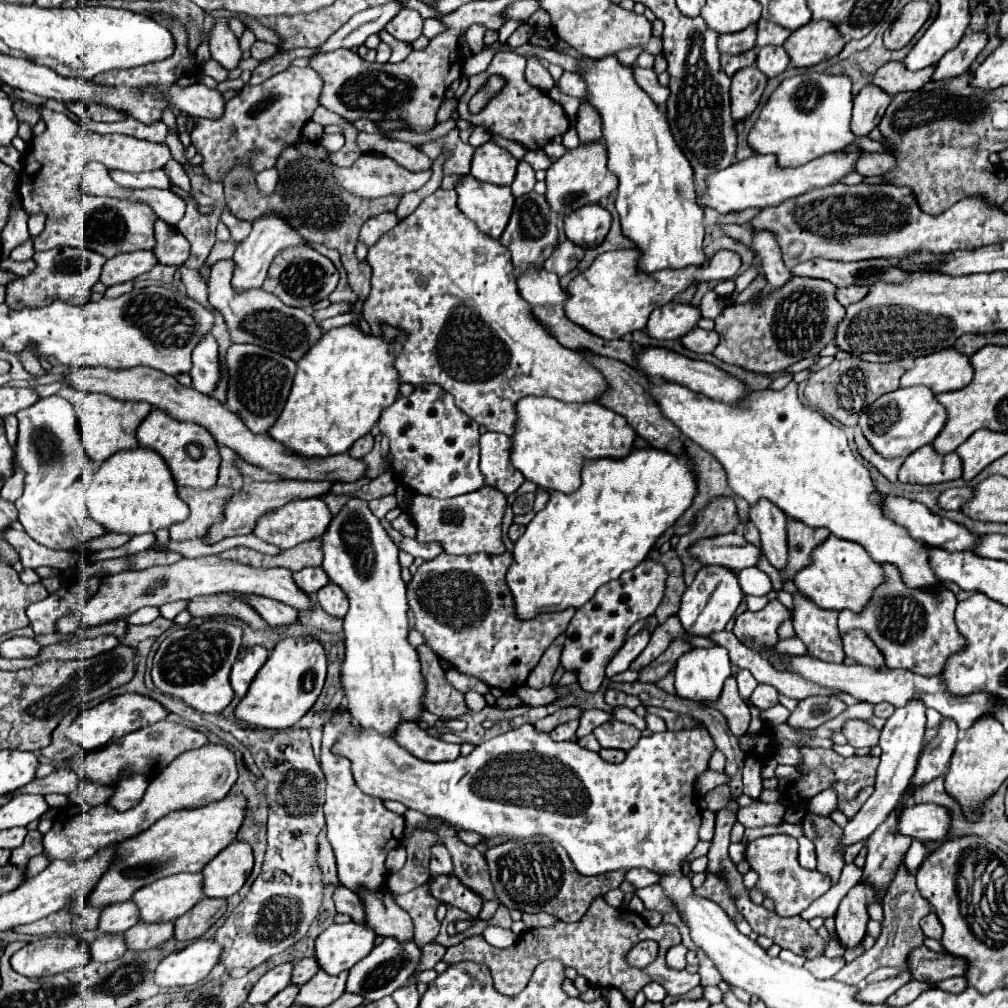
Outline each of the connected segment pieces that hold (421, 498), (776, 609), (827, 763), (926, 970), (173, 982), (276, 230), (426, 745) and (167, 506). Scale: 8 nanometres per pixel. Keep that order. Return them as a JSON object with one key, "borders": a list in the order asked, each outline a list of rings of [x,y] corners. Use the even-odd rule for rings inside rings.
{"borders":[[[[489,485],[473,493],[465,493],[461,497],[451,499],[433,499],[419,493],[413,493],[407,499],[407,513],[417,527],[417,541],[429,543],[439,541],[445,547],[445,553],[453,555],[473,555],[473,553],[489,553],[499,555],[505,551],[501,539],[501,519],[507,507],[507,497]]],[[[773,599],[757,613],[753,613],[753,611],[741,613],[735,621],[733,633],[743,643],[775,645],[779,641],[777,629],[787,619],[791,619],[791,611],[785,605],[781,605],[777,599]]],[[[803,747],[801,749],[801,763],[797,765],[797,769],[807,769],[807,773],[801,773],[797,781],[793,781],[787,789],[787,801],[793,805],[799,805],[811,797],[815,797],[817,793],[821,793],[823,789],[833,787],[837,791],[839,801],[853,801],[861,789],[869,787],[875,783],[875,769],[879,765],[879,759],[873,755],[863,755],[863,757],[841,757],[839,753],[835,753],[833,749],[819,749],[819,747]]],[[[927,947],[915,949],[909,957],[909,965],[913,979],[919,981],[943,981],[965,973],[965,961],[957,961],[957,957],[949,957],[947,953],[933,953]]],[[[197,939],[185,949],[167,955],[155,969],[155,983],[159,987],[185,987],[203,981],[219,963],[221,947],[215,941]]],[[[267,213],[265,217],[251,221],[251,233],[241,243],[237,243],[237,249],[233,255],[233,261],[237,263],[237,271],[233,275],[233,287],[239,291],[261,287],[273,257],[281,253],[283,249],[297,247],[297,245],[305,245],[305,237],[289,221],[285,221],[285,217],[281,217],[279,213]]],[[[401,721],[401,725],[393,731],[393,739],[423,761],[453,761],[461,753],[459,745],[431,737],[415,721]]],[[[143,447],[115,453],[105,463],[101,463],[99,471],[93,468],[91,475],[83,475],[73,483],[73,487],[65,489],[69,515],[91,517],[109,533],[155,533],[157,529],[169,529],[171,525],[189,517],[189,507],[179,499],[169,467],[165,461],[161,461],[161,455]]]]}

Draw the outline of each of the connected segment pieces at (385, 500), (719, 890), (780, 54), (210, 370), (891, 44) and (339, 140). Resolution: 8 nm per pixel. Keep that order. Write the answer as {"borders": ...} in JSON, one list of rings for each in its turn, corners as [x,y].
{"borders":[[[[394,494],[369,501],[369,508],[378,519],[384,518],[385,515],[396,506],[397,501]]],[[[707,873],[705,883],[703,883],[695,893],[697,893],[697,895],[701,895],[701,897],[707,897],[707,899],[711,899],[711,901],[715,901],[717,905],[721,905],[721,907],[723,907],[723,911],[725,911],[725,913],[735,921],[737,929],[739,929],[743,935],[749,935],[749,933],[751,933],[749,923],[747,923],[747,921],[745,921],[745,917],[737,911],[735,901],[733,901],[733,897],[729,895],[728,885],[725,883],[725,879],[721,879],[721,877],[717,877],[717,875]]],[[[763,47],[757,55],[757,61],[755,61],[757,69],[761,73],[765,73],[767,77],[777,77],[779,73],[783,73],[789,65],[789,57],[785,53],[783,47]]],[[[211,333],[201,339],[201,345],[193,349],[193,387],[201,393],[211,393],[219,381],[219,359],[217,359],[217,341]]],[[[909,1],[901,15],[893,21],[891,29],[883,35],[883,43],[887,49],[903,49],[913,35],[923,27],[929,17],[929,3],[927,1]]],[[[325,133],[319,139],[319,143],[325,145],[329,151],[339,151],[345,145],[345,137],[343,137],[343,133]]]]}

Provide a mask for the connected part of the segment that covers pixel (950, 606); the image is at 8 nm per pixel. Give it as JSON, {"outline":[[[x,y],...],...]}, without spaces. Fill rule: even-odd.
{"outline":[[[895,565],[881,567],[885,573],[885,581],[875,589],[873,599],[861,613],[853,613],[847,609],[839,613],[839,633],[845,635],[849,629],[863,629],[885,655],[887,667],[913,669],[913,673],[921,675],[939,675],[947,657],[957,653],[965,645],[965,639],[959,635],[953,621],[957,605],[953,591],[943,583],[937,583],[937,589],[909,589],[901,581]]]}

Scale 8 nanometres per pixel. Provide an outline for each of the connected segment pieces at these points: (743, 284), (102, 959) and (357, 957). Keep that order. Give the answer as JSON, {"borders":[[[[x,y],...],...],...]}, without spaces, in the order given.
{"borders":[[[[751,265],[743,274],[735,280],[735,290],[739,293],[748,287],[748,285],[758,276],[758,266]]],[[[99,935],[89,945],[91,961],[99,961],[99,963],[109,963],[109,961],[121,957],[125,951],[127,949],[123,943],[123,935]]],[[[333,923],[315,941],[315,957],[323,971],[339,975],[351,969],[375,947],[377,935],[367,923]]]]}

